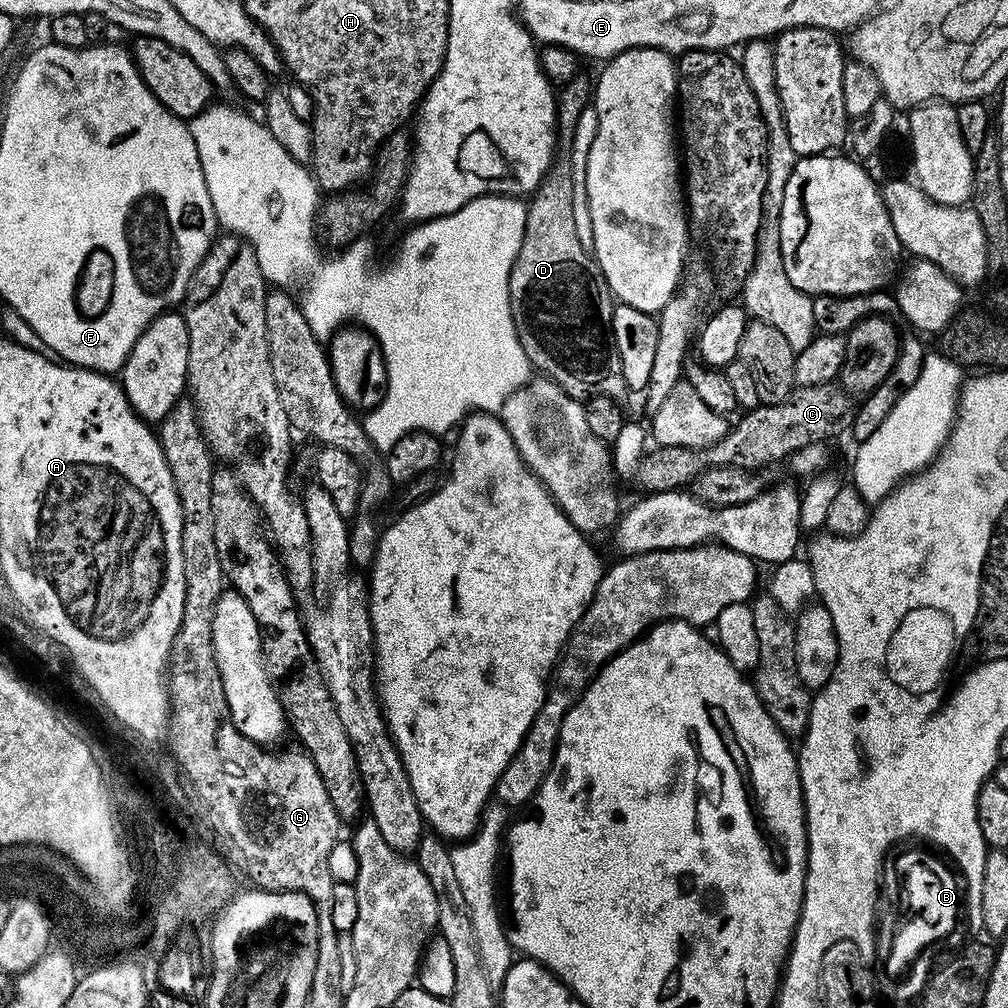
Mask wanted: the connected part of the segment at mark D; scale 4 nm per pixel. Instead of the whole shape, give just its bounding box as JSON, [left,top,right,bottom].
[508,74,626,402]

